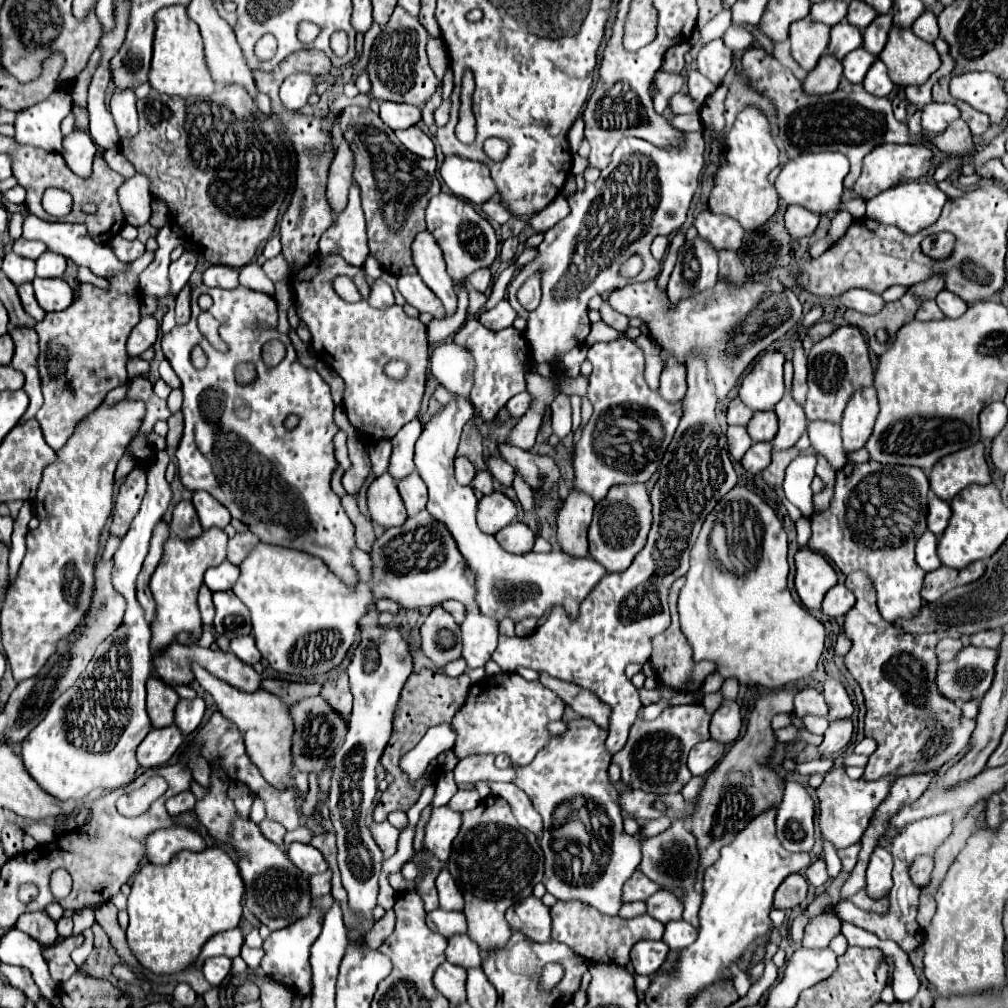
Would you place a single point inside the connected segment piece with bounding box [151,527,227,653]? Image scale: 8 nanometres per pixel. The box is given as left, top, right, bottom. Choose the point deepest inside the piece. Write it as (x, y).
(175, 583)

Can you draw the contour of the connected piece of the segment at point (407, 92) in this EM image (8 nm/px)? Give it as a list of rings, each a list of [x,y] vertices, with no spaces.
[[[399,5],[395,7],[391,19],[377,35],[371,55],[369,55],[367,75],[371,79],[371,97],[373,99],[411,103],[415,107],[423,107],[427,103],[427,99],[437,89],[437,77],[431,71],[427,53],[425,53],[427,35],[429,33],[425,31],[425,27],[421,27],[417,17],[413,17]]]

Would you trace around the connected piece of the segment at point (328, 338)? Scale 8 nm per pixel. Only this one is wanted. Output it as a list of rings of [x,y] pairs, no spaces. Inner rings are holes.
[[[313,253],[307,267],[293,271],[289,283],[295,293],[295,311],[311,331],[311,347],[319,361],[329,363],[331,369],[345,381],[343,407],[353,423],[367,439],[391,439],[411,419],[417,417],[425,389],[425,371],[429,363],[425,325],[411,319],[399,305],[387,309],[373,309],[367,303],[369,285],[361,267],[351,267],[339,255]],[[347,275],[357,285],[363,301],[347,303],[331,287],[333,277]],[[389,359],[407,359],[407,377],[401,381],[389,379],[385,365]]]

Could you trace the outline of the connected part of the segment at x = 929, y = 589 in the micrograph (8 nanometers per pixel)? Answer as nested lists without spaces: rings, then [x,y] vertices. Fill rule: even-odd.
[[[973,561],[971,565],[967,565],[965,569],[951,569],[941,565],[939,569],[931,571],[925,575],[925,585],[921,591],[921,597],[925,601],[937,601],[941,595],[945,595],[947,591],[951,591],[957,585],[967,585],[975,579],[979,579],[979,575],[985,573],[985,561]]]

